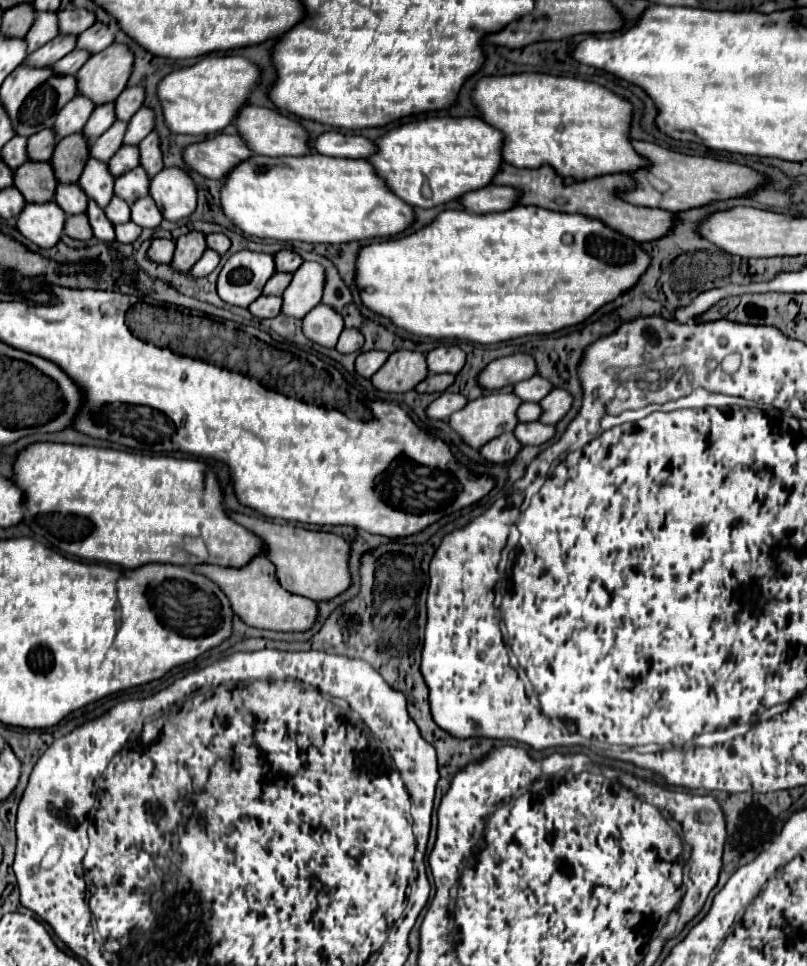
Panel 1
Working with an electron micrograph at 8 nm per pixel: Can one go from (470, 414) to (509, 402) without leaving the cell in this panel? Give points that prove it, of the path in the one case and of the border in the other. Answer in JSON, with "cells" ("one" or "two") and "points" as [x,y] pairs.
{"cells":"one","points":[[496,420]]}

